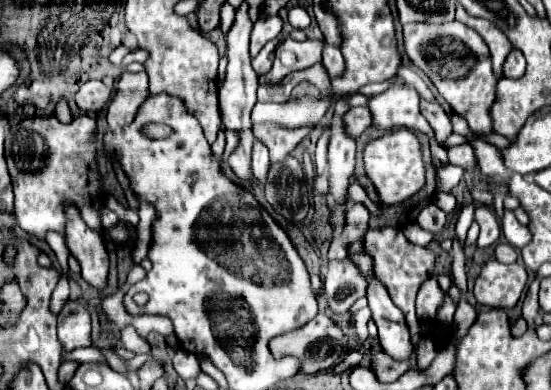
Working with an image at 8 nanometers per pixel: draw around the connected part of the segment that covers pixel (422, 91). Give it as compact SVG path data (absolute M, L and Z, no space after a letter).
M402 64L397 70L397 76L399 76L403 81L411 84L416 88L421 96L427 101L436 102L435 97L433 96L432 92L424 82L421 77L421 74L408 67L407 65Z

